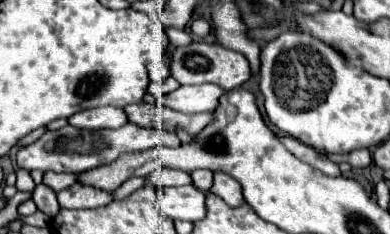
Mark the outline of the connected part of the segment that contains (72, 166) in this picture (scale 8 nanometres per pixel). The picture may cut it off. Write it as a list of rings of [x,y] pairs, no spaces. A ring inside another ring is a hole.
[[[127,123],[119,129],[101,129],[99,133],[89,133],[71,125],[65,125],[57,131],[47,131],[39,141],[33,145],[21,147],[17,151],[17,165],[31,171],[57,171],[57,173],[81,173],[85,169],[93,169],[105,163],[115,161],[121,153],[135,153],[135,151],[145,151],[153,149],[157,145],[167,145],[167,147],[179,147],[179,139],[175,133],[165,133],[155,127],[139,127],[133,123]]]

